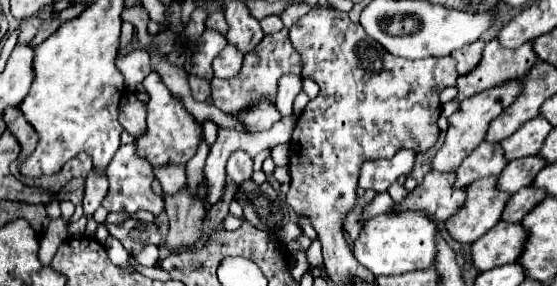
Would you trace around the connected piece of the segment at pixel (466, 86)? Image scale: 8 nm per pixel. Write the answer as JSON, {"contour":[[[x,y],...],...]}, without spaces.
{"contour":[[[490,40],[486,44],[484,52],[482,52],[482,60],[478,62],[478,66],[472,72],[468,72],[468,74],[464,74],[464,76],[458,78],[458,84],[456,84],[458,94],[456,94],[456,98],[452,102],[448,102],[448,104],[442,106],[442,116],[446,116],[446,118],[452,116],[460,108],[460,102],[464,98],[470,98],[472,94],[478,94],[482,90],[490,90],[494,86],[502,86],[508,80],[516,80],[516,78],[524,76],[530,70],[530,64],[534,64],[534,62],[536,62],[536,54],[532,50],[532,44],[520,46],[518,50],[502,50],[502,46],[498,46],[496,40]]]}

